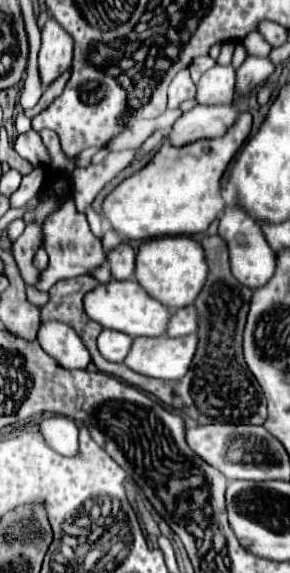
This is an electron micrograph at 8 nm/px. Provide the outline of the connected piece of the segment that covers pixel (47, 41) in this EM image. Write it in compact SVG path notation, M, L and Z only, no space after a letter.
M47 19L41 29L41 49L39 49L39 75L43 87L55 81L63 71L71 67L73 59L73 37L55 23L55 19Z

